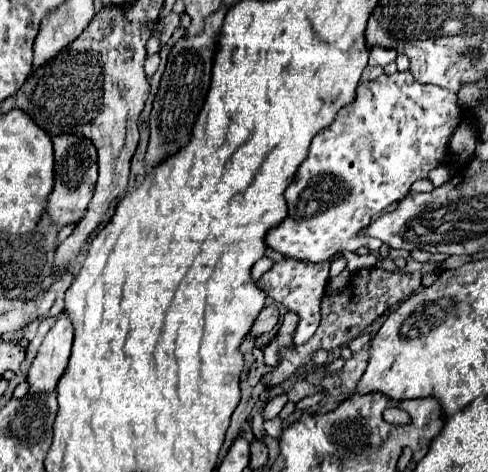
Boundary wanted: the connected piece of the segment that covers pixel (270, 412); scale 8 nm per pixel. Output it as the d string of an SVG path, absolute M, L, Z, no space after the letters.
M286 392L276 394L276 396L266 404L266 408L264 408L264 418L274 418L274 416L278 416L278 412L284 408L286 402L288 402Z

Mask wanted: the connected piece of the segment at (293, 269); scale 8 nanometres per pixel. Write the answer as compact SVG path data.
M286 258L286 260L274 262L274 266L256 282L258 288L266 292L268 298L286 306L290 312L298 314L298 326L294 330L292 344L308 342L308 338L316 332L320 324L320 300L324 296L324 288L328 282L328 268L330 268L330 262L306 264L306 262L296 262Z

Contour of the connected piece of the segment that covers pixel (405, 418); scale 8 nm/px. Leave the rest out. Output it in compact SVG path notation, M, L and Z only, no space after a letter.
M398 407L386 409L383 417L388 423L396 425L404 425L410 421L410 416Z

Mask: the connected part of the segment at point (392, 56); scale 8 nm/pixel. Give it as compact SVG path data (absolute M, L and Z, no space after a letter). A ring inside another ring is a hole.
M376 46L376 48L370 50L370 66L386 66L386 64L396 60L396 54L398 52L394 48L380 48L380 46Z

